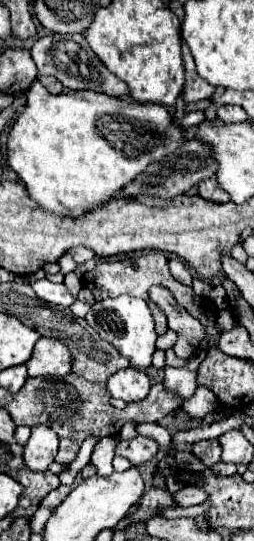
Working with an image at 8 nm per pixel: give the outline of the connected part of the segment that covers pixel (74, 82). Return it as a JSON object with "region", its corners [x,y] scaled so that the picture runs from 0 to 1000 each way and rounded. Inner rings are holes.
{"region":[[[161,67],[122,89],[122,104],[154,126],[154,140],[217,140],[248,159],[280,166],[366,166],[421,177],[492,177],[500,155],[476,152],[453,137],[437,137],[398,111],[366,100],[366,92],[343,85],[343,74],[327,67]]]}

